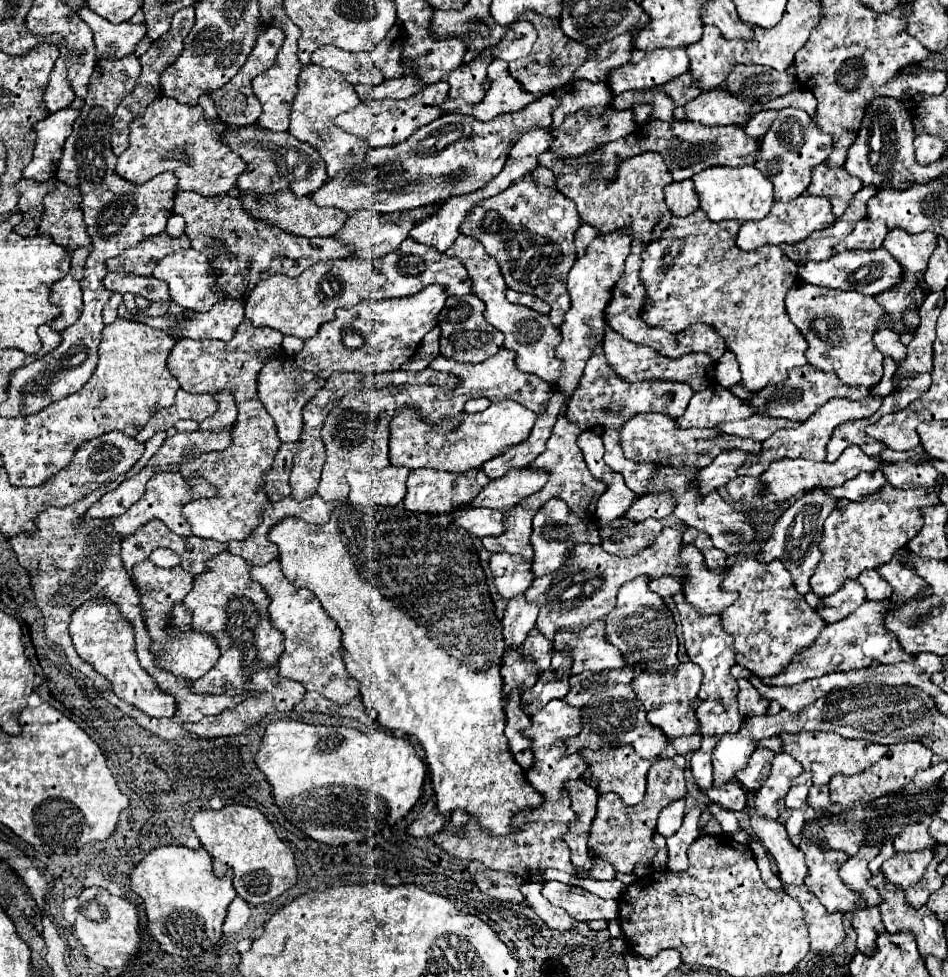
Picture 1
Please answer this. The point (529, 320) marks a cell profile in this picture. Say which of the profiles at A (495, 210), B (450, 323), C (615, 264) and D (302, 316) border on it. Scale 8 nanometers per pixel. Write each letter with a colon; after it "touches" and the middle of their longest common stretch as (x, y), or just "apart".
A: touches (488, 254)
B: touches (488, 320)
C: touches (559, 357)
D: touches (463, 266)

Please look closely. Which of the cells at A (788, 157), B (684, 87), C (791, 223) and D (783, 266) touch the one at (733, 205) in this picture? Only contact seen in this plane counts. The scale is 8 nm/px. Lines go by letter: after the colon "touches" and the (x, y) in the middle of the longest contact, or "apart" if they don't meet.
A: touches (767, 178)
B: apart
C: touches (760, 218)
D: touches (716, 220)

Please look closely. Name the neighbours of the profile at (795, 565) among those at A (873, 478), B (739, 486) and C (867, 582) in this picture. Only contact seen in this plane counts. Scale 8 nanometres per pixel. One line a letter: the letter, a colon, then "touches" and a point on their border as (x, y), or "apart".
A: touches (830, 494)
B: touches (813, 488)
C: apart

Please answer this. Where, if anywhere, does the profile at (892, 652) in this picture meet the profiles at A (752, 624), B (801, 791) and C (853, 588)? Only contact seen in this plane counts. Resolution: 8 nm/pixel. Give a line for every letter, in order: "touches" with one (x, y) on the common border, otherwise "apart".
A: touches (802, 652)
B: apart
C: touches (849, 613)

